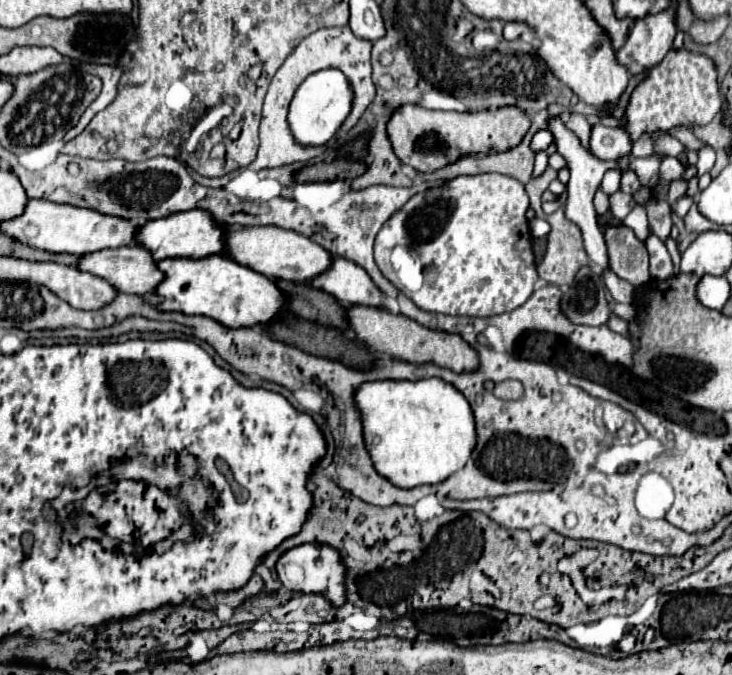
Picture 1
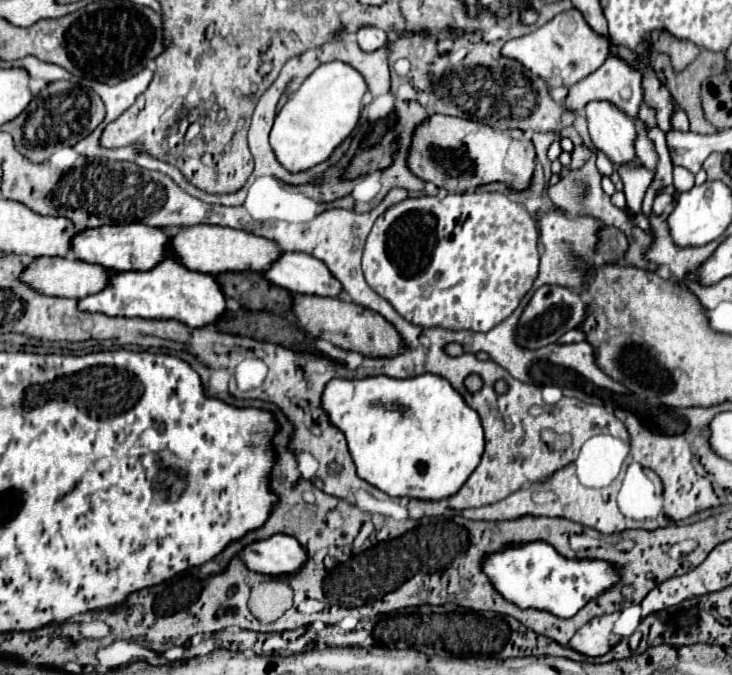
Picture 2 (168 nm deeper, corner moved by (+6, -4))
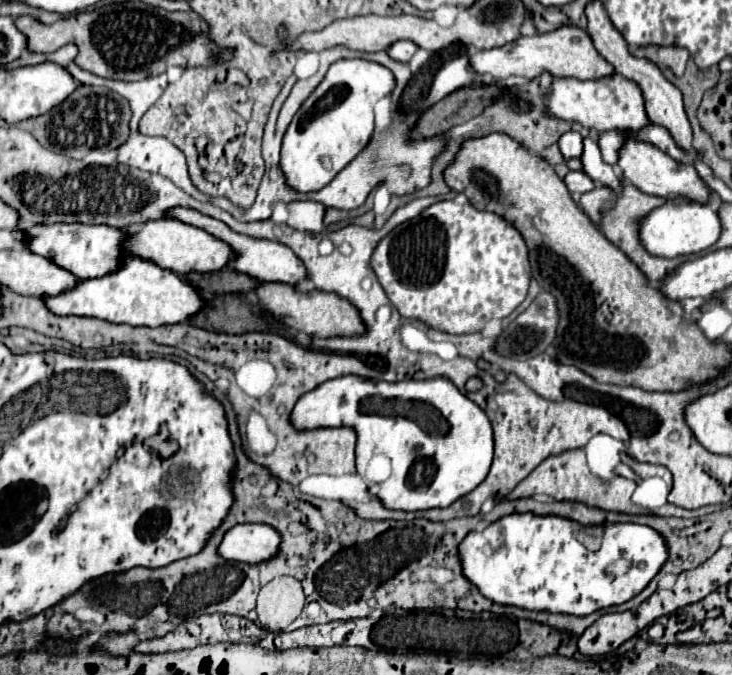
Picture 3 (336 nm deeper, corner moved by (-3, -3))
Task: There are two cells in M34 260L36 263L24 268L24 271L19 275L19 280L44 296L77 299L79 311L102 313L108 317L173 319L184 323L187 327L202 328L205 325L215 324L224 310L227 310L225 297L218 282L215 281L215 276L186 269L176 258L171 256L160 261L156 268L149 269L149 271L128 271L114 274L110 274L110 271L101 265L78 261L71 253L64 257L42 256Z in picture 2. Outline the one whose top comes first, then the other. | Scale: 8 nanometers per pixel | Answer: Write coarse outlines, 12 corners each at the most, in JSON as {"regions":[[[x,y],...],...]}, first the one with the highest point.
{"regions":[[[42,256],[19,280],[44,296],[79,300],[108,285],[108,269]],[[168,256],[110,274],[77,309],[108,317],[215,324],[215,276]]]}

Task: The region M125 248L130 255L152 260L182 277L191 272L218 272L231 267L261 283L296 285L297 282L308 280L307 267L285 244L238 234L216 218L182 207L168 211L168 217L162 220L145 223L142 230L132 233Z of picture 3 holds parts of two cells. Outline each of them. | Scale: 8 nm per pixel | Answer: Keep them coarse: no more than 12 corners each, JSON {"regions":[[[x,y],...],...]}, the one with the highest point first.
{"regions":[[[187,208],[168,217],[221,237],[230,267],[258,282],[296,285],[307,267],[285,244],[253,239]],[[177,218],[132,233],[130,255],[182,277],[225,271],[237,252]]]}

